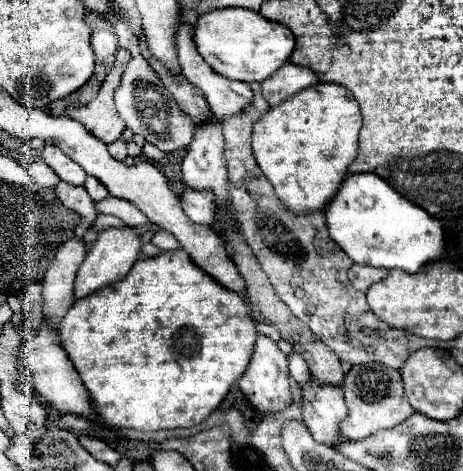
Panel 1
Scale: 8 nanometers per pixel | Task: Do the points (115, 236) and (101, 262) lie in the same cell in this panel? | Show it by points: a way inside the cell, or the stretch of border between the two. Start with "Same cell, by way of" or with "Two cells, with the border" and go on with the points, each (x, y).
Same cell, by way of (108, 251)

